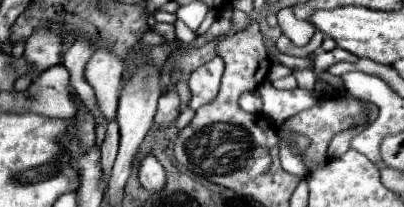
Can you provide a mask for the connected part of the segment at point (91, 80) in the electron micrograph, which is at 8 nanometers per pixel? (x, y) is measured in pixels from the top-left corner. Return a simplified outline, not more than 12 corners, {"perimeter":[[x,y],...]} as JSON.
{"perimeter":[[96,50],[84,70],[106,120],[116,116],[122,60]]}

